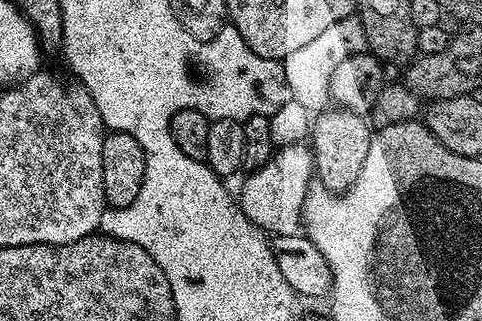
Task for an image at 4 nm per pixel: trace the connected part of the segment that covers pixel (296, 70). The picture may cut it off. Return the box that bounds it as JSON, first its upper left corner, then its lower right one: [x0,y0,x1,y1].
[281,18,368,113]

